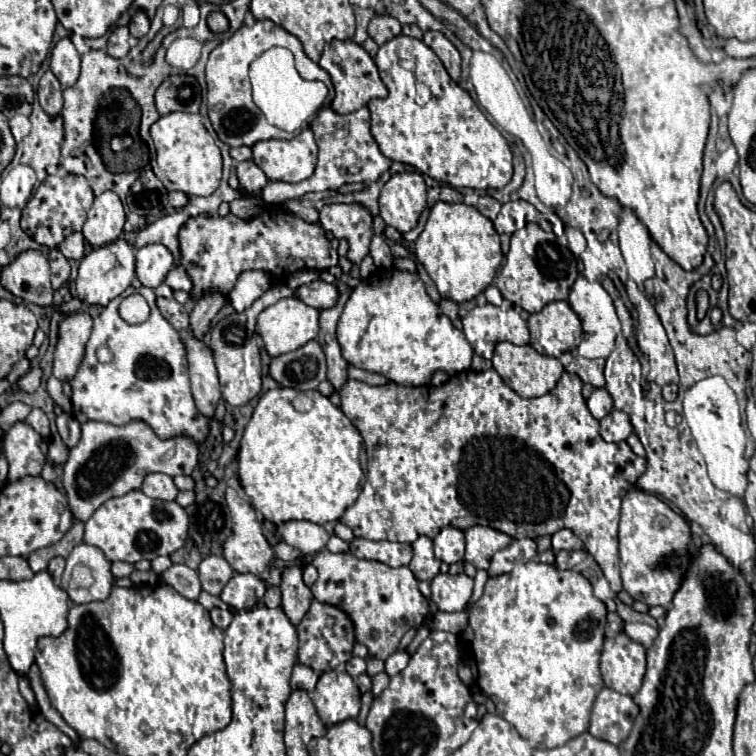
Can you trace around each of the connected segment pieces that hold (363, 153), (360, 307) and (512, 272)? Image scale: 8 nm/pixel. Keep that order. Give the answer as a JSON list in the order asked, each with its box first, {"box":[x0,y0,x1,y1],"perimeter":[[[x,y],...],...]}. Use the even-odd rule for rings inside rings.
[{"box":[261,107,391,203],"perimeter":[[[323,107],[311,123],[311,131],[315,133],[319,145],[319,163],[315,173],[301,183],[279,183],[269,181],[261,193],[267,203],[285,203],[289,199],[303,197],[309,191],[329,191],[339,189],[343,183],[361,183],[361,181],[377,181],[381,173],[391,167],[391,161],[379,151],[371,129],[369,129],[369,109],[361,107],[349,115],[339,115],[329,107]]]},{"box":[337,269,473,387],"perimeter":[[[379,269],[365,281],[361,281],[349,295],[349,301],[343,307],[341,319],[337,323],[337,341],[341,345],[343,357],[347,363],[379,373],[389,381],[395,381],[405,387],[421,387],[429,385],[435,371],[445,371],[447,375],[457,375],[471,367],[473,347],[465,339],[463,331],[459,331],[447,315],[439,311],[439,307],[429,299],[423,281],[417,273],[401,271],[401,269]]]},{"box":[495,223,577,313],"perimeter":[[[527,223],[523,229],[511,235],[511,249],[495,285],[507,301],[529,313],[537,313],[551,301],[567,299],[577,275],[575,255],[567,247],[561,247],[553,233],[543,231],[537,223]]]}]

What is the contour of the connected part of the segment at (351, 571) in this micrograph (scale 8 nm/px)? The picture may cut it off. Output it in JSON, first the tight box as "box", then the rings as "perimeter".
{"box":[311,549,427,661],"perimeter":[[[321,549],[311,565],[315,565],[315,569],[319,571],[319,579],[311,585],[313,597],[321,603],[329,603],[333,607],[339,607],[341,611],[345,611],[349,615],[349,619],[353,619],[353,627],[355,627],[355,639],[359,643],[363,643],[369,649],[369,657],[381,659],[385,661],[389,655],[393,655],[399,649],[399,641],[401,637],[411,629],[411,627],[421,627],[427,619],[427,599],[419,593],[417,587],[417,579],[411,573],[409,567],[389,567],[385,563],[379,561],[367,561],[367,559],[357,559],[351,553],[331,553],[327,549]]]}

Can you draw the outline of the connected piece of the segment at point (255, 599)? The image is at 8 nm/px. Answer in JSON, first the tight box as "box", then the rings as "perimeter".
{"box":[221,573,265,611],"perimeter":[[[243,573],[243,575],[233,575],[231,581],[223,587],[223,593],[221,593],[221,599],[241,611],[241,609],[251,609],[255,607],[265,595],[265,581],[259,579],[257,575],[251,575],[251,573]]]}

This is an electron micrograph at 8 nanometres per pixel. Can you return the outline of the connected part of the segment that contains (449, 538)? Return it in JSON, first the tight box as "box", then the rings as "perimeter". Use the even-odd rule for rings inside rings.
{"box":[433,527,465,563],"perimeter":[[[443,527],[437,537],[433,539],[435,543],[435,557],[443,563],[457,563],[465,555],[465,537],[463,531],[457,527]]]}

